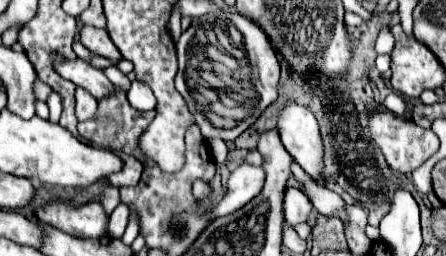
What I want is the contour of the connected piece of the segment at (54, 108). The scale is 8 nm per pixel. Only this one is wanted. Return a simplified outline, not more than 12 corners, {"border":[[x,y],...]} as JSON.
{"border":[[51,92],[47,106],[51,110],[49,120],[59,122],[61,96]]}

